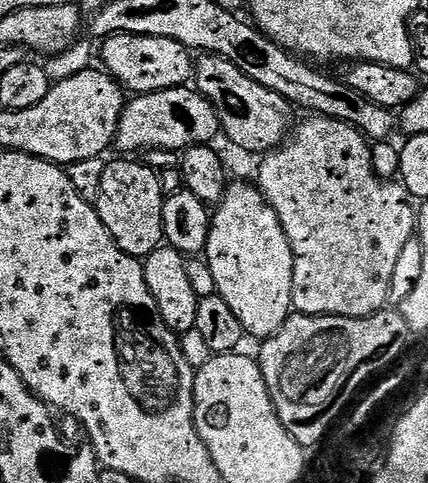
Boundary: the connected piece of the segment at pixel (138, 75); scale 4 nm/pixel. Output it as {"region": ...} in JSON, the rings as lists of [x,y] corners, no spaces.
{"region":[[[122,34],[110,36],[103,41],[98,56],[104,59],[103,71],[107,72],[121,88],[132,94],[145,92],[157,92],[158,90],[170,90],[171,88],[185,87],[194,76],[194,56],[189,49],[182,46],[182,42],[174,42],[174,38],[154,38],[153,36],[135,36],[134,34]]]}

